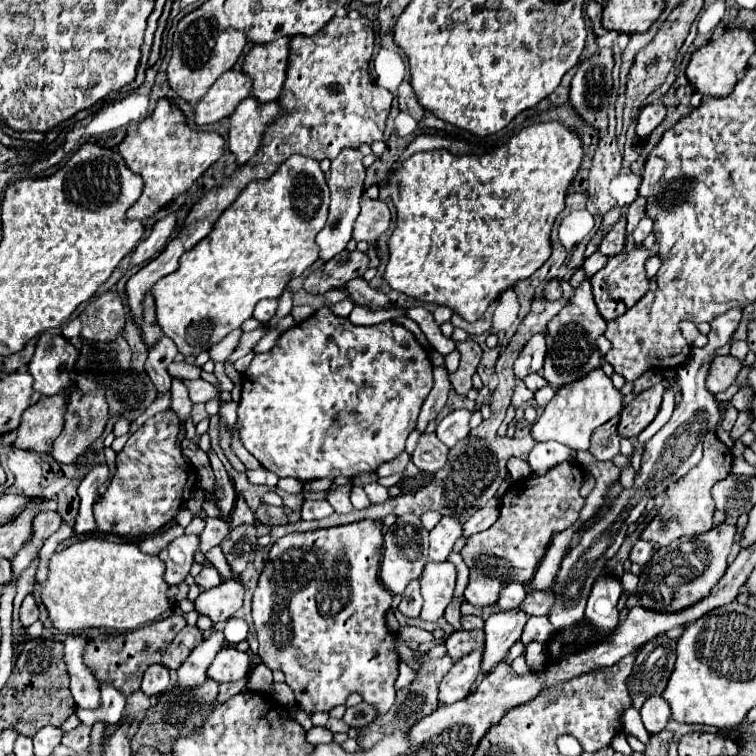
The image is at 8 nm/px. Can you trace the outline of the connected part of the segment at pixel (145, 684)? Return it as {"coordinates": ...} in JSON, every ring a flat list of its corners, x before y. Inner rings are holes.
{"coordinates":[[155,663,147,669,147,673,143,675,143,681,141,681,141,689,147,693,147,695,157,695,161,691,165,691,171,683,171,673,169,669,163,665,163,663]]}

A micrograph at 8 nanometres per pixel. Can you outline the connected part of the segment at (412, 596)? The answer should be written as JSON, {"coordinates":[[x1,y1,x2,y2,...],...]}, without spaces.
{"coordinates":[[411,581,411,585,407,585,407,589,403,593,403,599,399,603,399,611,405,613,407,617,419,617,421,605,423,605,423,597,419,591,419,581]]}

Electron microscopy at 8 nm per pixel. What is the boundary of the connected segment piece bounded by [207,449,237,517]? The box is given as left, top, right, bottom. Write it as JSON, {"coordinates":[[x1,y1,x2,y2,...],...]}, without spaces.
{"coordinates":[[211,449,209,453,209,461,211,461,211,467,213,467,213,473,215,473,215,481,217,481,217,491,215,491,215,501,219,503,221,511,223,511,223,517,229,517,231,515,231,509,233,509,233,503,237,499,237,491,223,467,223,463,219,461,217,453]]}

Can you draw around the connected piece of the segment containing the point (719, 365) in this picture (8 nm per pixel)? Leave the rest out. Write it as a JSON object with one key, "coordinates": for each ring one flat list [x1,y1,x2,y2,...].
{"coordinates":[[733,355,715,357,715,361,711,361,711,375,707,377,707,385,711,385,715,393,727,391,737,381,741,367,743,367,741,361,735,359]]}

